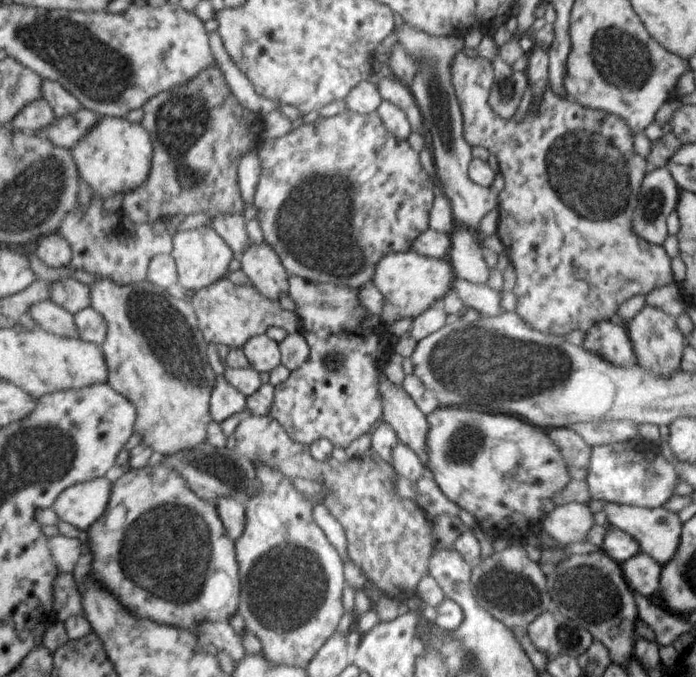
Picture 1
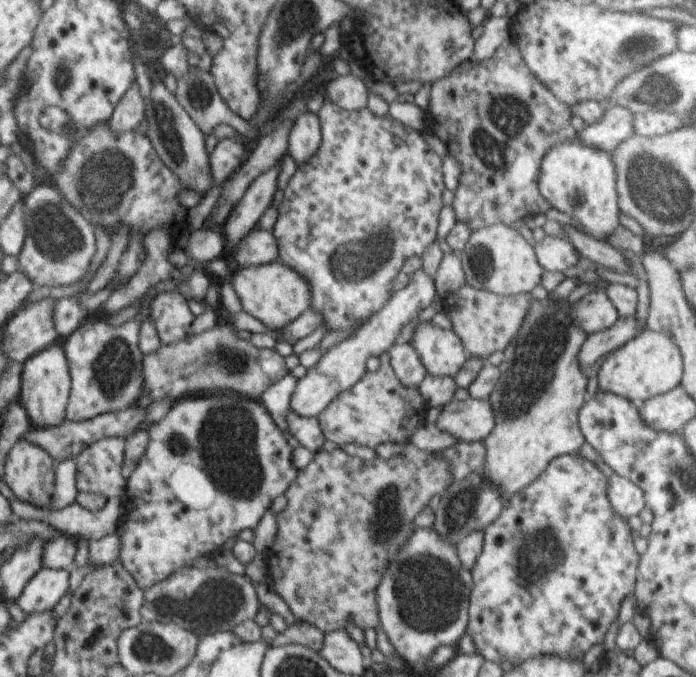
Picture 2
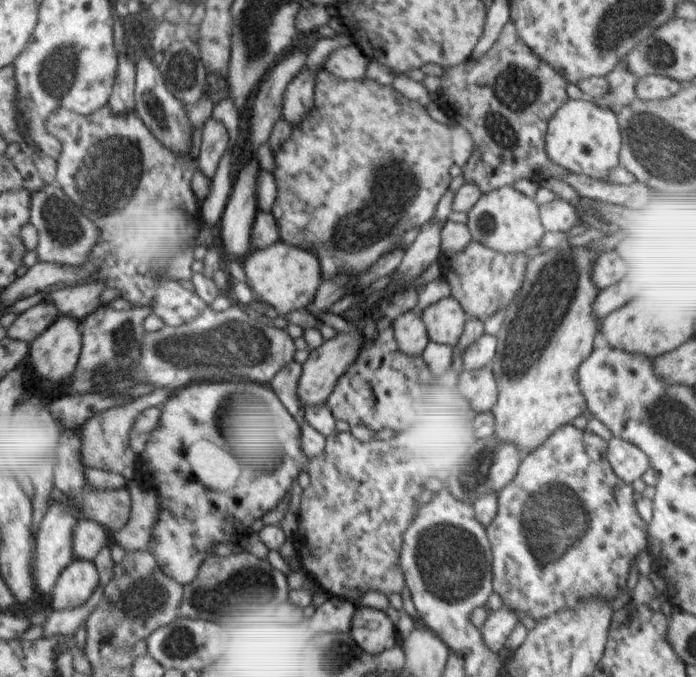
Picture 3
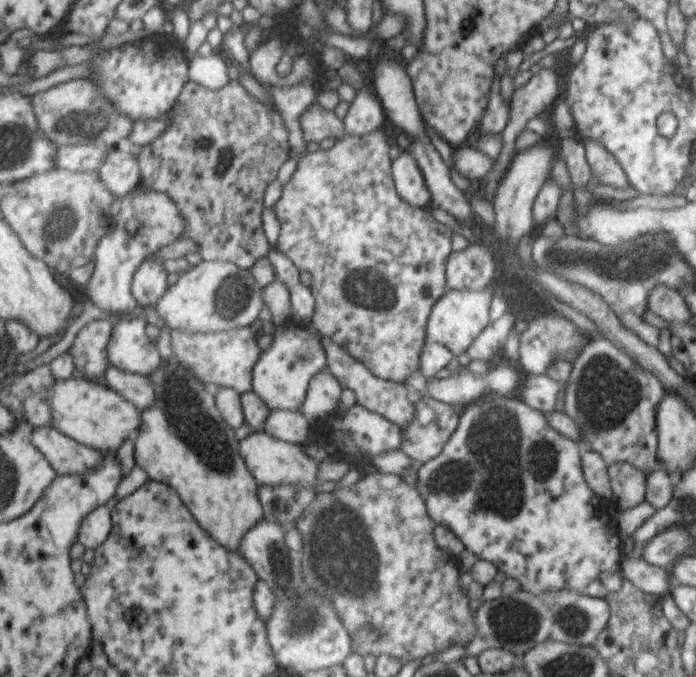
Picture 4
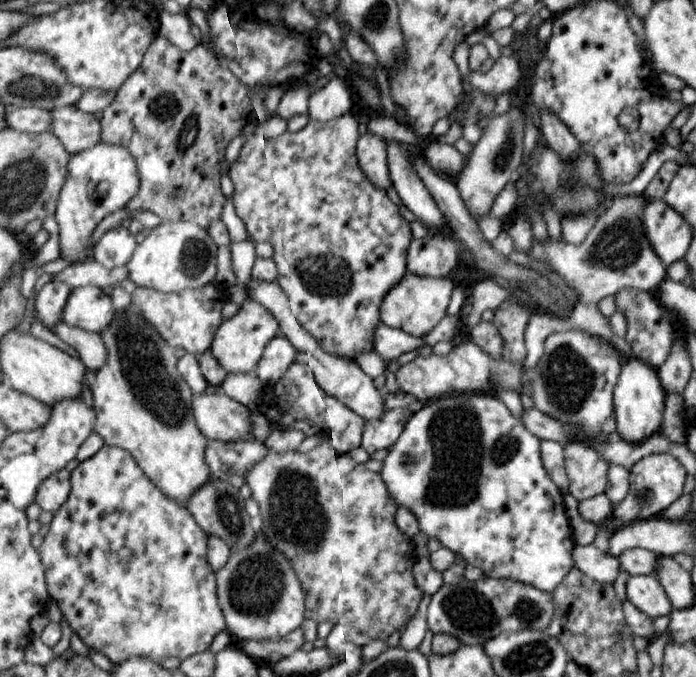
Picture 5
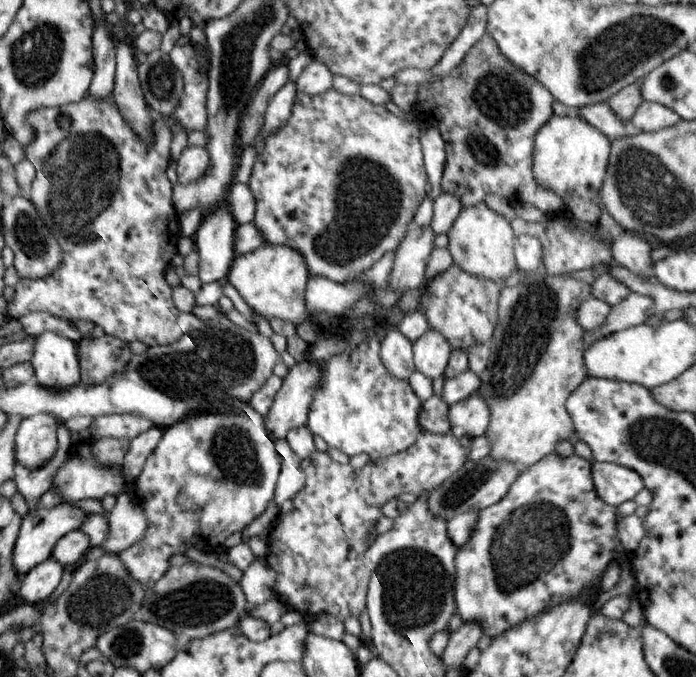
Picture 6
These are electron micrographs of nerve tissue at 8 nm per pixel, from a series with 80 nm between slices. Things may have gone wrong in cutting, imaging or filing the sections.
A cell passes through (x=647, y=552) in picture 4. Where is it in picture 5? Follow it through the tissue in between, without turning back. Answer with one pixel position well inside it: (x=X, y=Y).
(x=667, y=538)

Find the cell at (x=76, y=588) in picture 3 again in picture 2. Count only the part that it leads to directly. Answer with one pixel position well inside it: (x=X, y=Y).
(x=49, y=586)

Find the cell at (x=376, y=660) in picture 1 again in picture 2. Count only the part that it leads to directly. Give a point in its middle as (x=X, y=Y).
(x=339, y=649)

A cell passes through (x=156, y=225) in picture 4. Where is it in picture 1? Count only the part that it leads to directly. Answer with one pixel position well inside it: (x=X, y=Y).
(x=114, y=156)

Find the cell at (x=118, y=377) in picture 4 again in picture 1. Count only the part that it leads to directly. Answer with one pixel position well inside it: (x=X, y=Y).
(x=55, y=321)

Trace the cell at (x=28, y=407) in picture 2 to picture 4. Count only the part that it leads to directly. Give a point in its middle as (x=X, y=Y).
(x=680, y=439)

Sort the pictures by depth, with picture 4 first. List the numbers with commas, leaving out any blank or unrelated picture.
4, 5, 2, 3, 6, 1

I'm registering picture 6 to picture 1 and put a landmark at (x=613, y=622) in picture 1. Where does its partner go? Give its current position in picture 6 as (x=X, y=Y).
(x=70, y=629)

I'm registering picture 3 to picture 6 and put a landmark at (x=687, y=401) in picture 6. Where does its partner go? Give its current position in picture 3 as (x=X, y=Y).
(x=695, y=369)

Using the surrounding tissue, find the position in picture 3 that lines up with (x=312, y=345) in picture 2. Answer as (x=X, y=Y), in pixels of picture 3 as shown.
(x=320, y=325)

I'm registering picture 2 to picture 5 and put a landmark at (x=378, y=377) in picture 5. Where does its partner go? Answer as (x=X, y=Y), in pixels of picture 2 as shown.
(x=307, y=367)

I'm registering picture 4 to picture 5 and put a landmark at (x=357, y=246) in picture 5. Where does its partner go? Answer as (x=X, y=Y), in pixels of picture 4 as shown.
(x=396, y=259)

